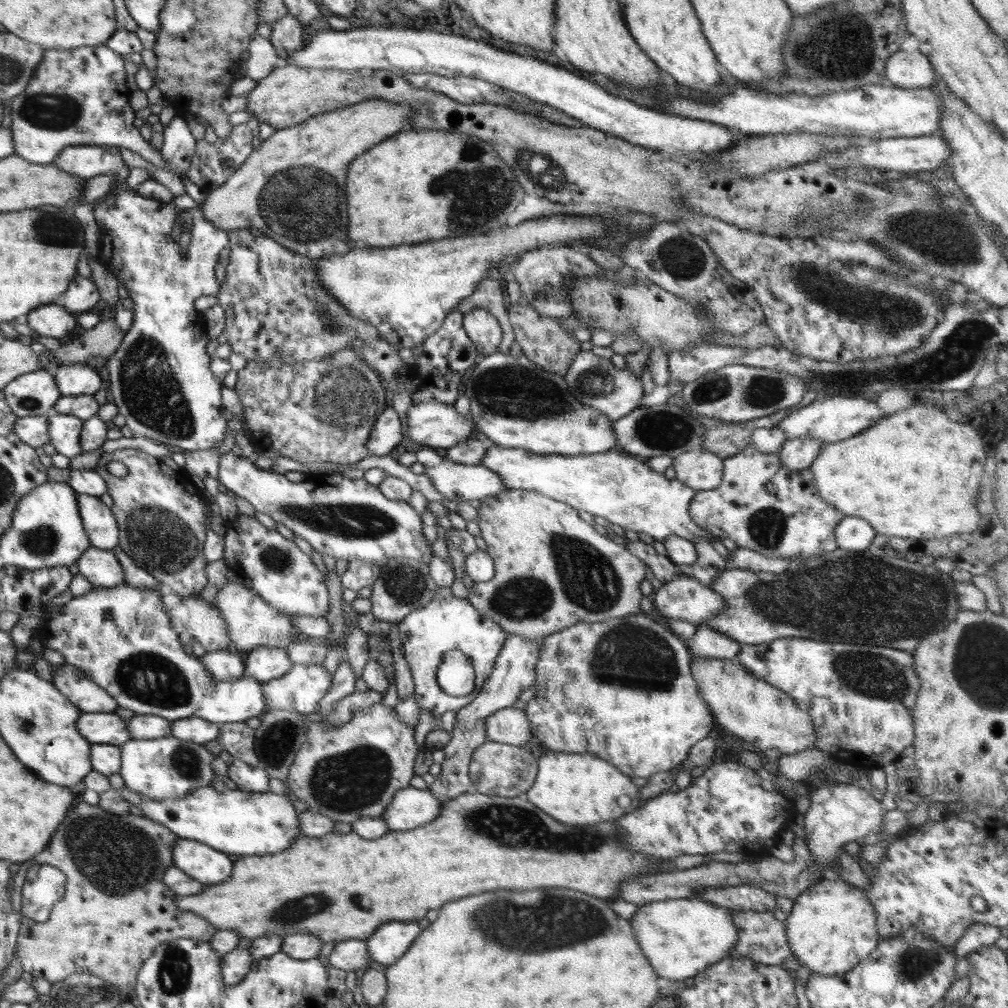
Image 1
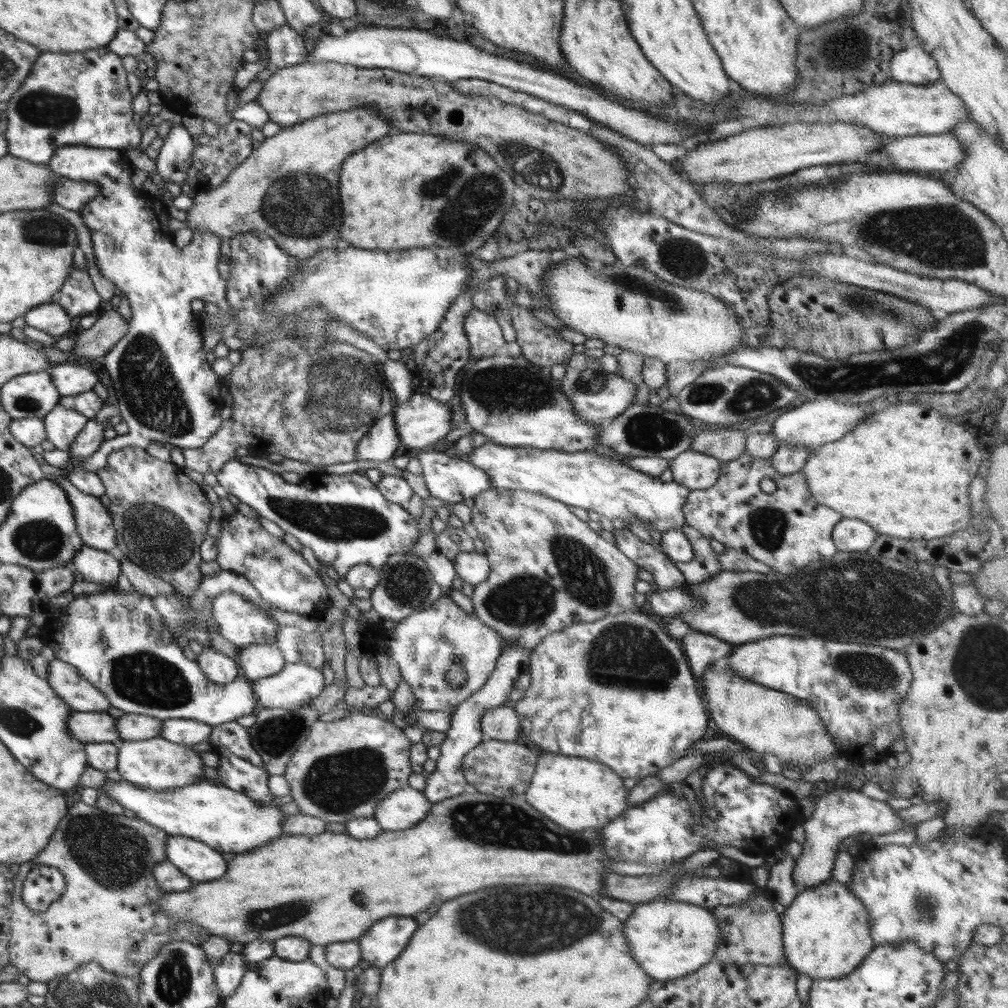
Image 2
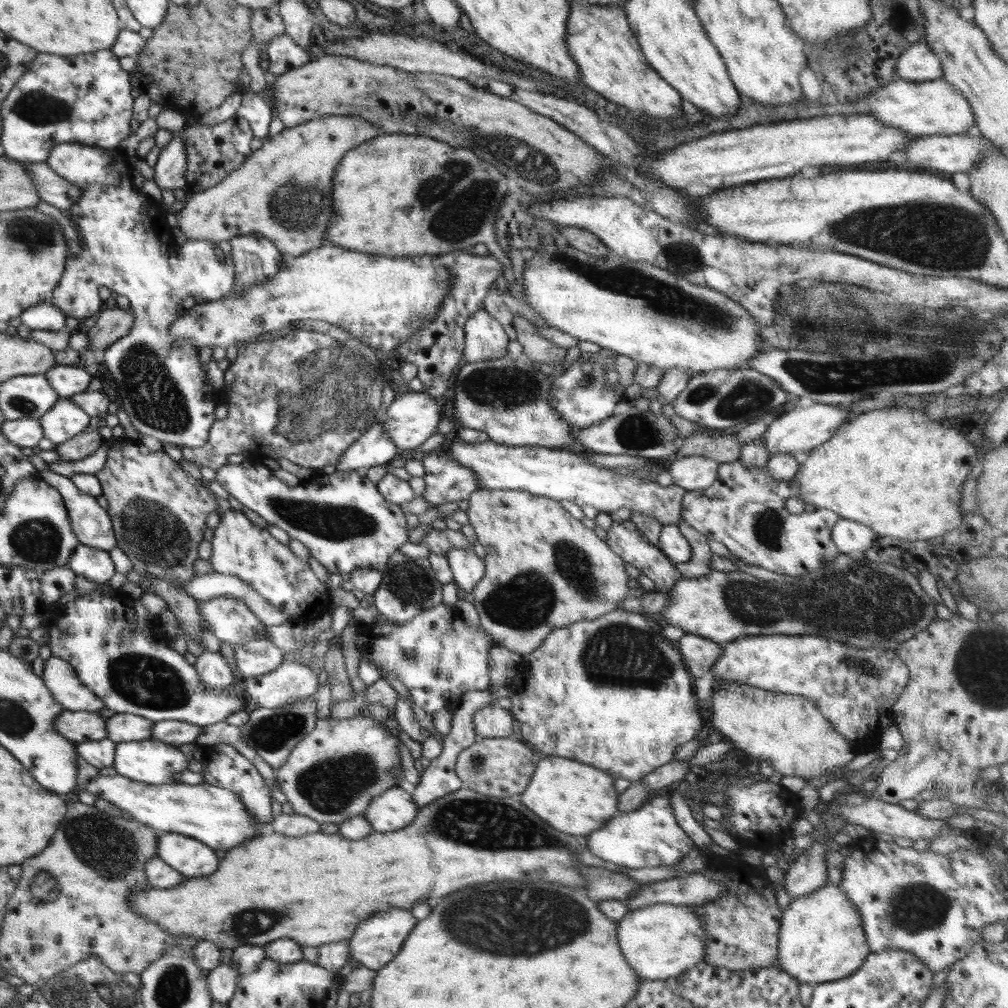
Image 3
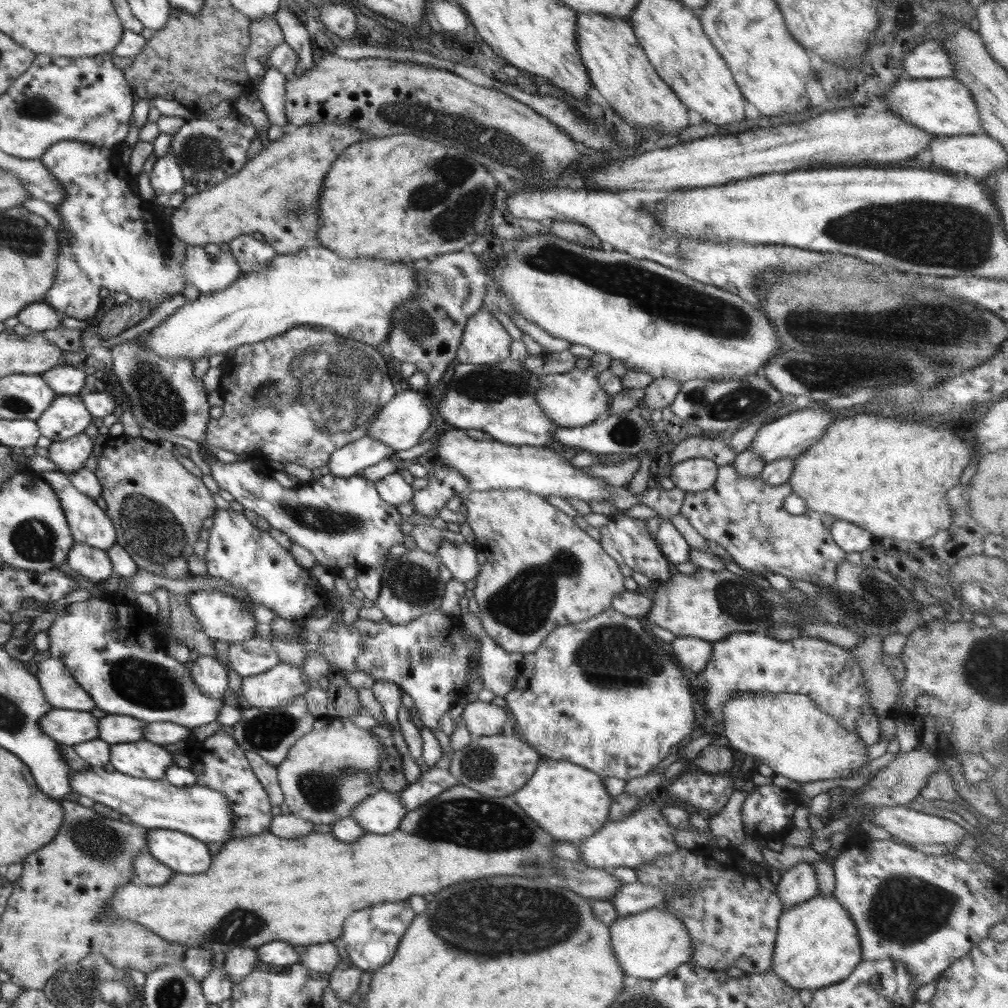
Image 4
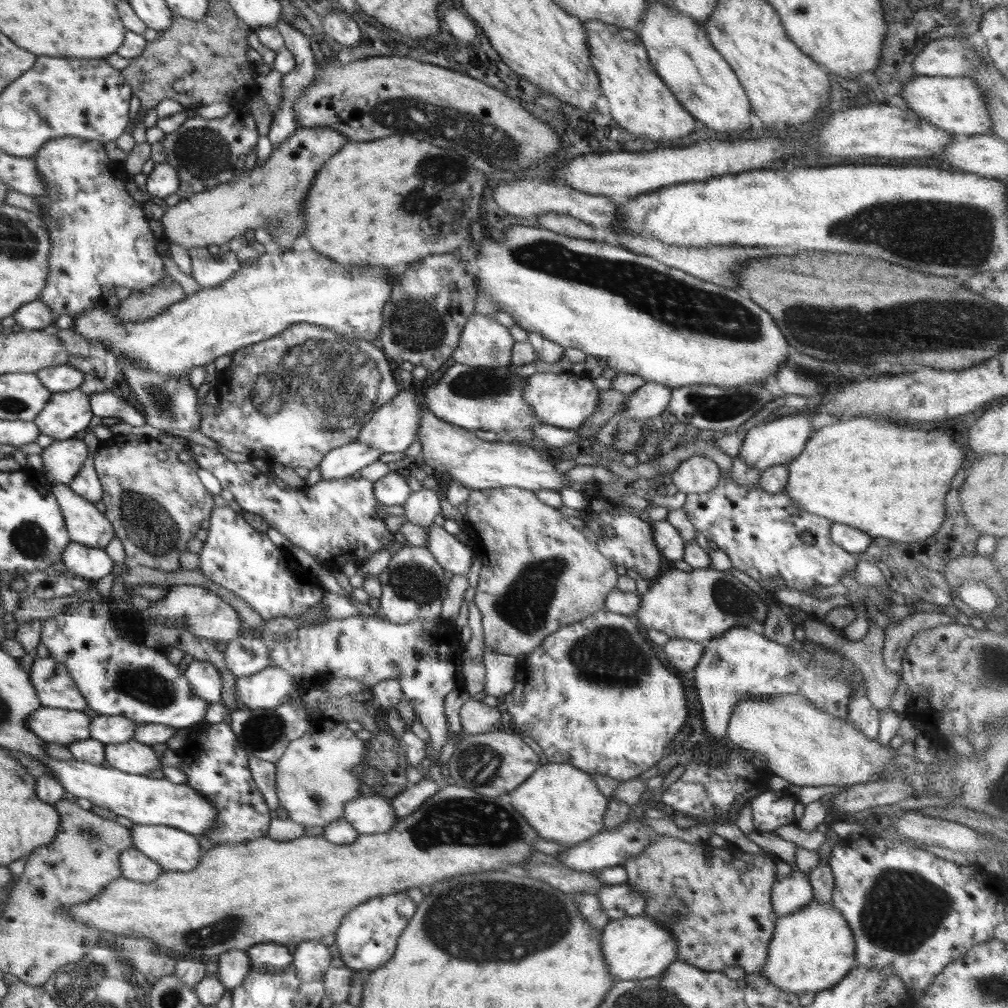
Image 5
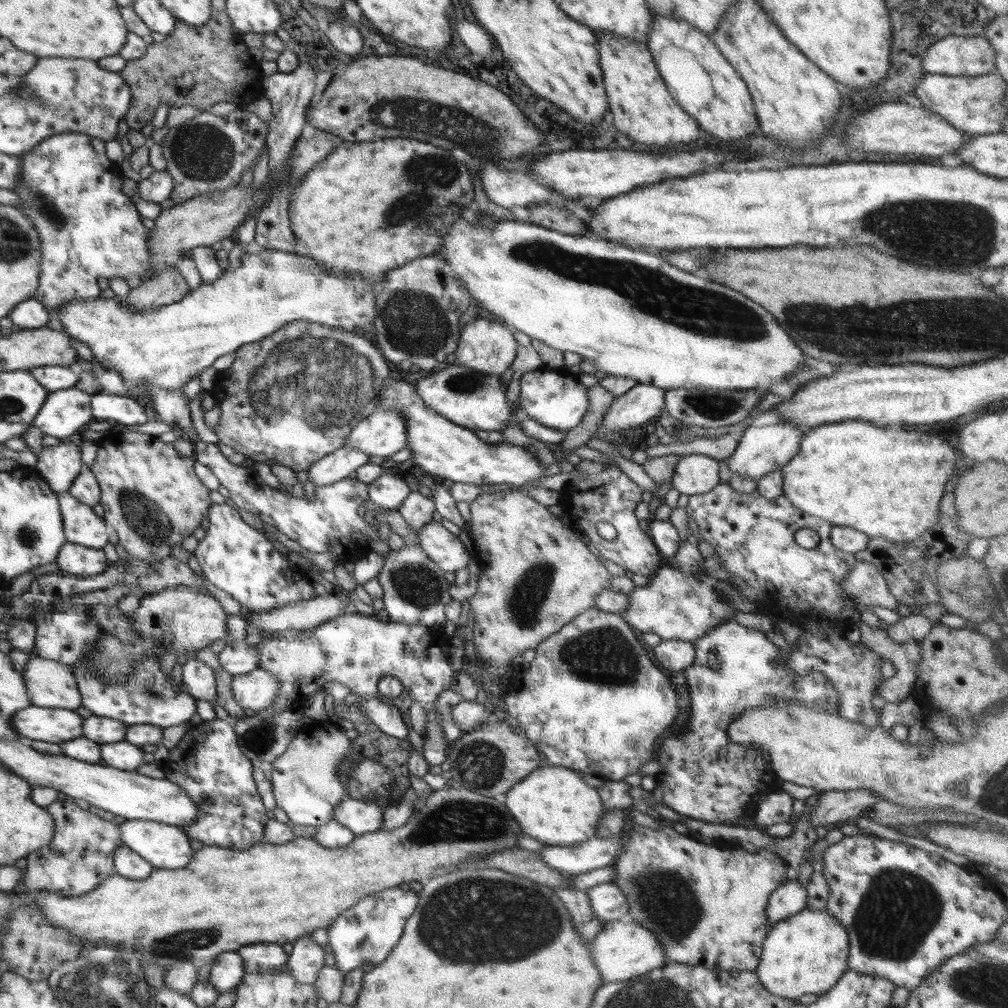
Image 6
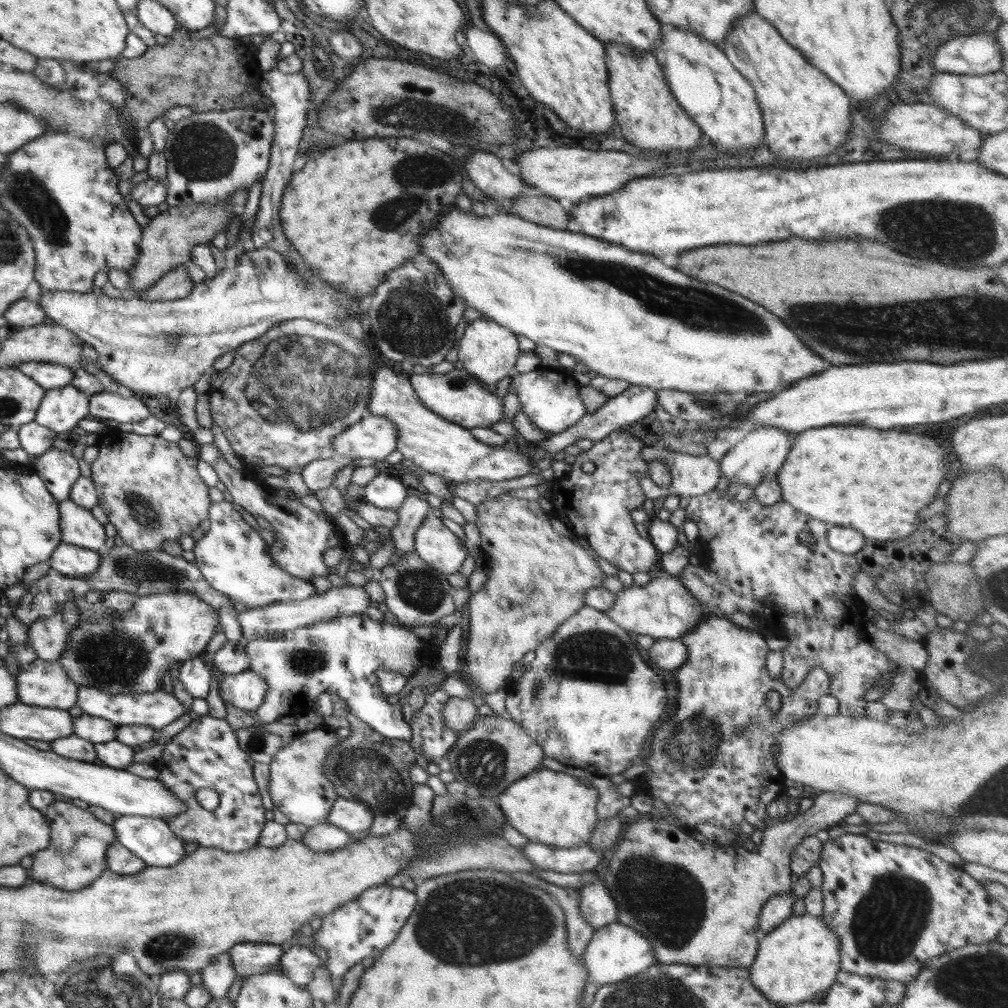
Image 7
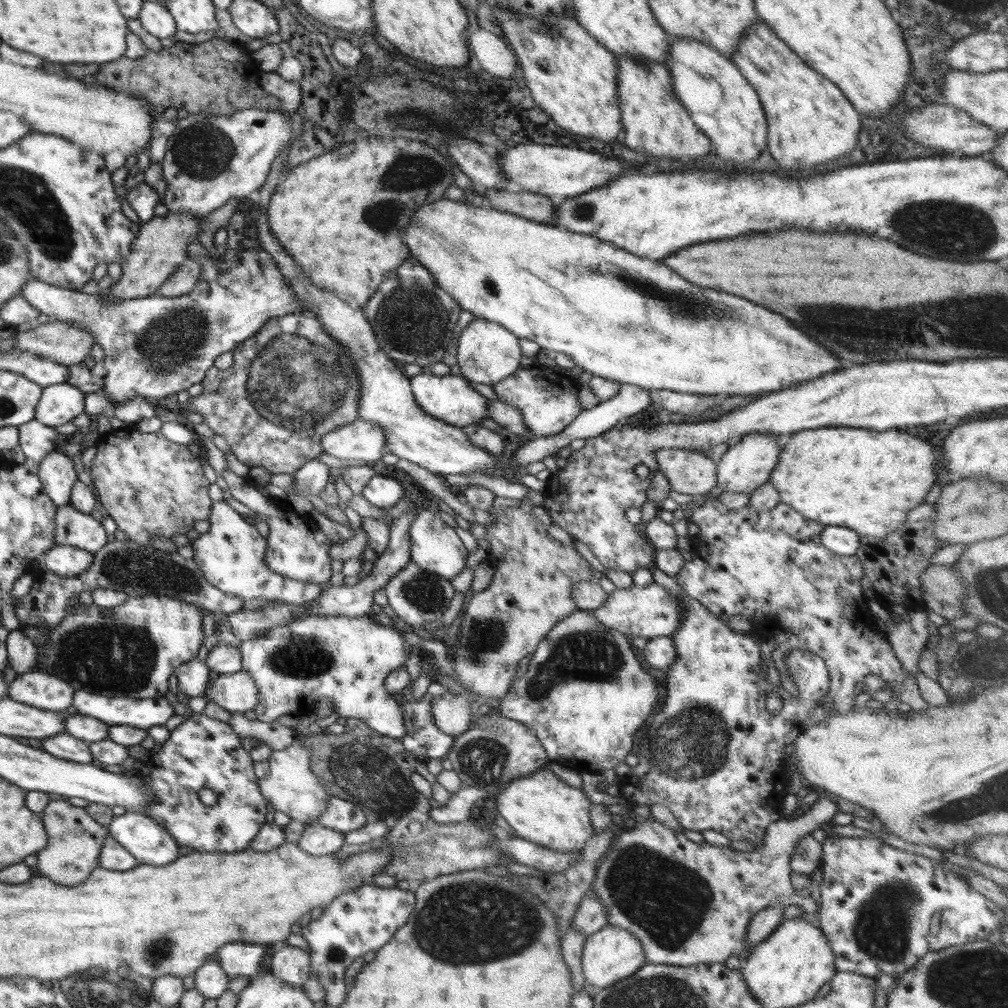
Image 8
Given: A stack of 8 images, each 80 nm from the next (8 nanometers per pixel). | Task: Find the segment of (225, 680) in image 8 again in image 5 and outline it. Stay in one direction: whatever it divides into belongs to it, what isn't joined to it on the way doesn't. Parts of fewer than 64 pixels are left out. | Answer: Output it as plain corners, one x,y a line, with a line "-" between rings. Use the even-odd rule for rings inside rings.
275,666
247,677
237,677
235,694
240,702
248,708
276,708
288,702
288,696
298,695
294,692
293,678
289,672

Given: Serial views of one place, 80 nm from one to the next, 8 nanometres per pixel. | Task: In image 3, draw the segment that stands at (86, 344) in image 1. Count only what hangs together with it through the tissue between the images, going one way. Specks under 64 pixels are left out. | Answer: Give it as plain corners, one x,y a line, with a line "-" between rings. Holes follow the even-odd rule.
117,306
106,309
99,314
94,326
86,332
90,341
86,350
105,351
111,344
130,332
134,319
135,314
130,307
123,309

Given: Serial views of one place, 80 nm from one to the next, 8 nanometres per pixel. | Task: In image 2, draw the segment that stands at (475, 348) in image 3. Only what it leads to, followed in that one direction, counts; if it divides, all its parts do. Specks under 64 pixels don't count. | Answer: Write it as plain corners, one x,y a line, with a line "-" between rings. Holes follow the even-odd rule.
474,308
464,321
471,358
480,360
503,352
505,338
498,321
486,312

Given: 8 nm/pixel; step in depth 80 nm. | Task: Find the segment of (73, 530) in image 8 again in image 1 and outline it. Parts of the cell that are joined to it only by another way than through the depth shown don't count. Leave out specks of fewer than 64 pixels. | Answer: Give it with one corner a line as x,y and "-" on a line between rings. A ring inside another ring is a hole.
80,495
81,518
85,522
85,530
92,543
92,547
110,550
120,544
119,524
117,516
110,512
104,502
98,497

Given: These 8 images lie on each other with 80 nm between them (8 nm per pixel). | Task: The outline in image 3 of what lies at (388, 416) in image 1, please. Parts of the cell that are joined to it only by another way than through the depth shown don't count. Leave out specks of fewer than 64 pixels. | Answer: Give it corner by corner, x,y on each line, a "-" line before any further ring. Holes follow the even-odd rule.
377,423
369,427
365,434
342,454
340,462
335,465
336,472
363,472
372,466
394,463
401,455
396,444
390,441
381,424

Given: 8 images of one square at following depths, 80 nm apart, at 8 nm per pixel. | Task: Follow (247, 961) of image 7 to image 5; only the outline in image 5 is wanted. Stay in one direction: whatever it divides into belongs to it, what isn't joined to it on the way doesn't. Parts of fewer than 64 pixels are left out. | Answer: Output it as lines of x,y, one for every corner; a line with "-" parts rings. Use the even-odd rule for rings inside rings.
265,943
246,949
251,971
283,970
294,962
293,949
279,943

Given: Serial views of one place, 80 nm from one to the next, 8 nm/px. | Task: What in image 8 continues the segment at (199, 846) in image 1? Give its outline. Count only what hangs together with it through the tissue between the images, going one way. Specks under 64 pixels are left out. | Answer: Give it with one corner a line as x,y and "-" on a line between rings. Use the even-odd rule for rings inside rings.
128,811
115,816
107,827
108,834
140,864
160,866
180,857
180,846
172,835
147,815

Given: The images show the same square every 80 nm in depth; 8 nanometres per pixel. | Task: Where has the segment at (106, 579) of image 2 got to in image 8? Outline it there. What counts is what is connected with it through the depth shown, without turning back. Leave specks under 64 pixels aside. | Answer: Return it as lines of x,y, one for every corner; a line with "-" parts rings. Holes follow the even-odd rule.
54,545
42,558
44,571
52,571
60,577
82,574
93,564
94,555
75,546

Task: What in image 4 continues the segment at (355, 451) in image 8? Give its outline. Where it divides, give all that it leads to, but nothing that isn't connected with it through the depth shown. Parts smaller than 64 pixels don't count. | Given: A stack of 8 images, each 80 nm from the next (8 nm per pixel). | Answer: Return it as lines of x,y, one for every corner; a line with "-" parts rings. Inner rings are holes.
405,387
402,392
390,399
388,404
381,407
378,416
368,427
367,435
374,441
388,444
394,451
404,451
416,446
421,434
434,422
432,406
424,391

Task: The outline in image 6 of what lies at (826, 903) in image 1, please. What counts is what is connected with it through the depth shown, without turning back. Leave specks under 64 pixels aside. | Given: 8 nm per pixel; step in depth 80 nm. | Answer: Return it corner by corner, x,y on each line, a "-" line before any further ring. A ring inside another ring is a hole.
808,907
772,926
764,940
760,964
753,971
768,993
782,997
782,999
799,1000
807,994
824,994
834,987
847,970
848,954
850,954
850,941
848,941
848,934
842,927
842,923
832,917
826,909
818,911

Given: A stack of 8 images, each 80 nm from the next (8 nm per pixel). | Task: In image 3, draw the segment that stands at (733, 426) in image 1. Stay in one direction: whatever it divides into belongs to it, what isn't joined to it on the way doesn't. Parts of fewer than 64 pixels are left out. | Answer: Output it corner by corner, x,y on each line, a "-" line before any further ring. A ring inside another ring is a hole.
698,430
685,439
676,458
700,456
713,459
720,464
729,463
739,460
741,448
736,434

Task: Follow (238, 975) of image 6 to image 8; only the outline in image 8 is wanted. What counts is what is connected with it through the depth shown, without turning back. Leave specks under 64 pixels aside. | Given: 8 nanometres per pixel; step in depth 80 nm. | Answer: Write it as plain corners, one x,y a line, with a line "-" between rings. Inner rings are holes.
210,958
192,975
194,976
194,989
197,989
204,999
218,999
229,989
230,979
214,958

